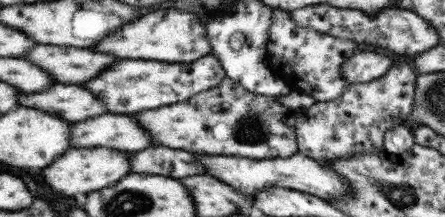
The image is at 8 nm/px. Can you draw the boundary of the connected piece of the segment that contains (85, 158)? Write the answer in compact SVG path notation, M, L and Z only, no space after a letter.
M71 148L64 156L54 161L52 166L42 170L46 184L54 188L60 194L66 196L76 196L76 194L92 193L95 190L105 189L113 185L114 182L121 181L123 177L130 173L128 168L128 154L118 152L118 150L108 150L108 148Z

